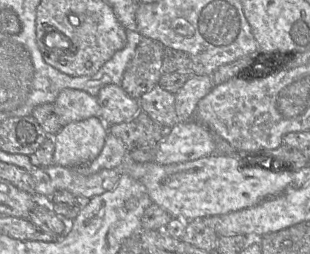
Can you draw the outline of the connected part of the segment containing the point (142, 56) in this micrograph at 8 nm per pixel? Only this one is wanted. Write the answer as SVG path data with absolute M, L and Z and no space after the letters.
M142 37L120 84L128 96L139 100L158 84L162 76L164 50L160 42Z

